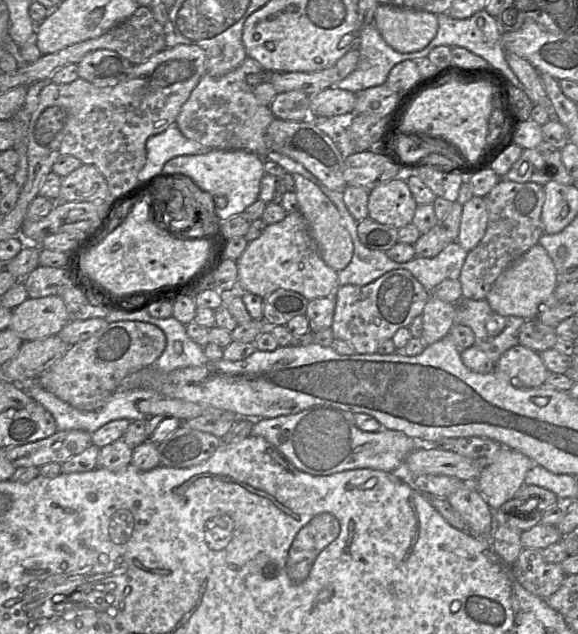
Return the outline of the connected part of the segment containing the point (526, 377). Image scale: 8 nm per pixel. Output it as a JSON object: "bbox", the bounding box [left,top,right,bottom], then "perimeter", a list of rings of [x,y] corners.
{"bbox":[495,344,548,388],"perimeter":[[[517,344],[505,351],[495,365],[515,387],[537,388],[545,384],[548,375],[539,353]]]}

